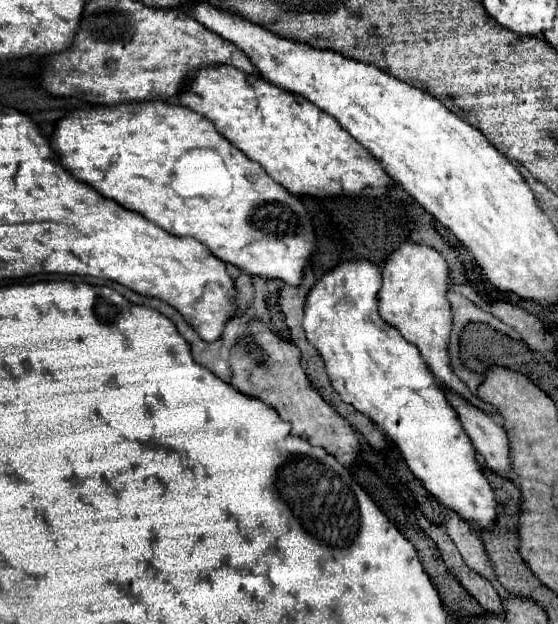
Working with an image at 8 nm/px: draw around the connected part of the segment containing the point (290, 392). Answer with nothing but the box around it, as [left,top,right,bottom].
[231,322,359,468]

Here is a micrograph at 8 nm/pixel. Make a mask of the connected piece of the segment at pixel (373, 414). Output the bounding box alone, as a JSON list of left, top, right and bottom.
[303,260,497,532]

